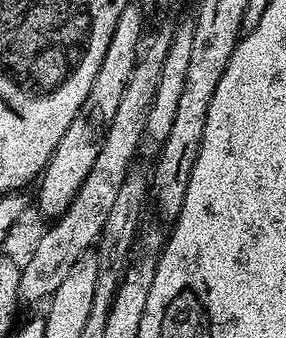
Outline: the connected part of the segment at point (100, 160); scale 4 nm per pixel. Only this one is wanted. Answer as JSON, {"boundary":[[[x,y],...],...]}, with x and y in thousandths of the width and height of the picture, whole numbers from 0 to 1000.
{"boundary":[[[570,83],[542,109],[510,121],[483,183],[465,195],[465,219],[451,219],[451,254],[423,275],[423,302],[409,314],[409,337],[395,337],[395,361],[381,361],[381,385],[353,420],[353,444],[325,494],[311,503],[297,538],[269,562],[255,598],[189,654],[192,663],[122,722],[94,784],[77,784],[66,811],[66,885],[161,891],[213,846],[213,831],[241,811],[255,775],[301,746],[322,743],[325,725],[353,692],[353,669],[367,669],[367,642],[395,598],[409,598],[409,562],[423,562],[423,538],[437,538],[437,515],[465,494],[458,470],[503,411],[514,382],[521,314],[535,314],[535,290],[549,278],[549,251],[563,243],[563,195],[577,195],[577,160],[591,160],[591,124],[601,86]]]}

